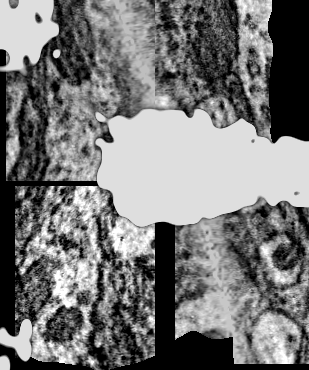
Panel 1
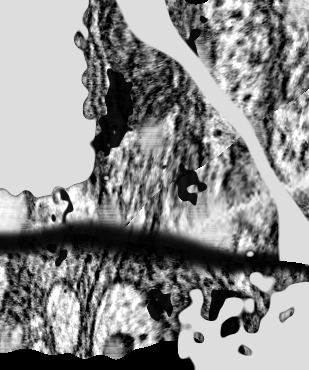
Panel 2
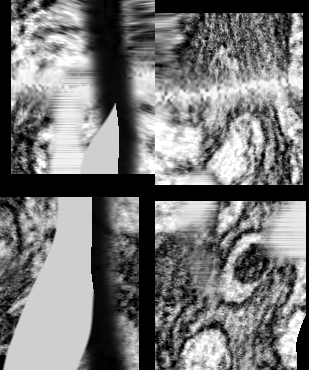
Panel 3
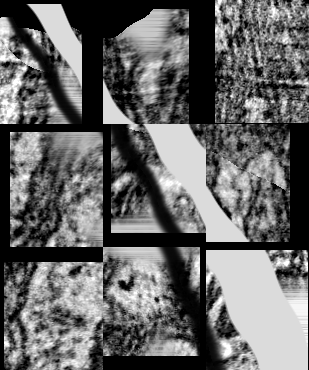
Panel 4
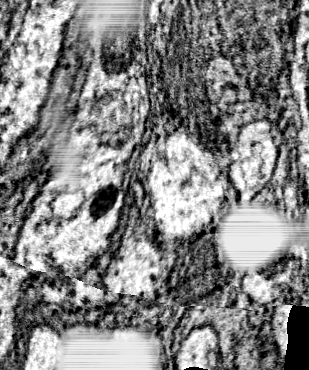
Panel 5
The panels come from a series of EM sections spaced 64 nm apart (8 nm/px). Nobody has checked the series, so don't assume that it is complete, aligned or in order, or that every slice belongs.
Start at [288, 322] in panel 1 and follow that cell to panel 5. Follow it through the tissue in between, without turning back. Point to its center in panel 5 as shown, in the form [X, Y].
[196, 358]

